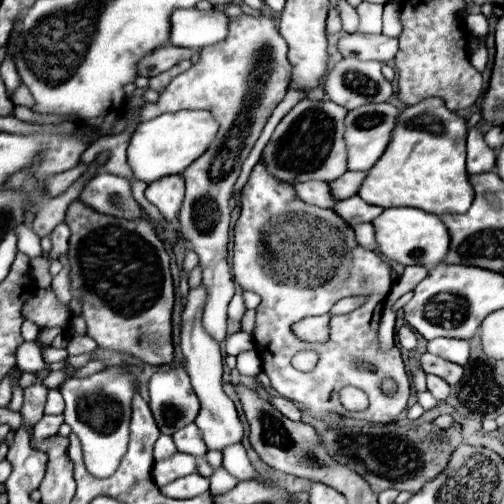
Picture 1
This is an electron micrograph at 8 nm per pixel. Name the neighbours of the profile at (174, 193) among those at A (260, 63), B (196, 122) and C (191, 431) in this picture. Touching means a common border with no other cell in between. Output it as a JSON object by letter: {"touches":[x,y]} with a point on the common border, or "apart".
{"A":{"touches":[183,196]},"B":{"touches":[164,177]},"C":"apart"}

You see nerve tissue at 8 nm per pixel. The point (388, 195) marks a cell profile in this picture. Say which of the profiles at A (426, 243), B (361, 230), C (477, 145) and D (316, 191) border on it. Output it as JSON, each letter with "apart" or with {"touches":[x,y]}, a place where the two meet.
{"A":{"touches":[414,207]},"B":"apart","C":{"touches":[466,153]},"D":"apart"}

